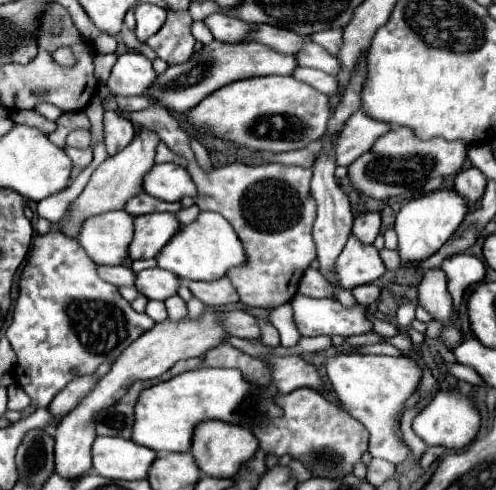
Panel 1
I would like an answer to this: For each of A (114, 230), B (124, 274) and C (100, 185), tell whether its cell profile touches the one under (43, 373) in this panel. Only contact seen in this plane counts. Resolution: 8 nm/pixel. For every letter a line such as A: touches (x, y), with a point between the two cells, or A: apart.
A: touches (86, 252)
B: touches (104, 278)
C: touches (65, 235)

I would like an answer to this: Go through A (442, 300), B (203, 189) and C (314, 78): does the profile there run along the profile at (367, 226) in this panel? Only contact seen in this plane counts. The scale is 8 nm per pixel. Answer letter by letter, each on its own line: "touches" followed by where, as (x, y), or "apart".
A: apart
B: apart
C: apart

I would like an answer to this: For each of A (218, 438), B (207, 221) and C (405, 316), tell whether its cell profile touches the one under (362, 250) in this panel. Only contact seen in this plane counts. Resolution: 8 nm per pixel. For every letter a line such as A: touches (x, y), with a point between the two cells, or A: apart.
A: apart
B: apart
C: apart

